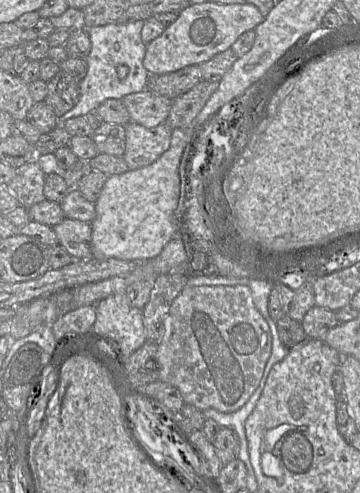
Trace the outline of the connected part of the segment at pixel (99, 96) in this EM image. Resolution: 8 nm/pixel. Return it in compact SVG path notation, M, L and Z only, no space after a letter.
M145 20L86 28L91 41L91 50L86 57L87 73L80 81L80 99L78 103L59 118L59 124L70 118L95 112L107 99L122 99L125 96L141 92L148 87L149 72L143 65L146 44L141 37Z

